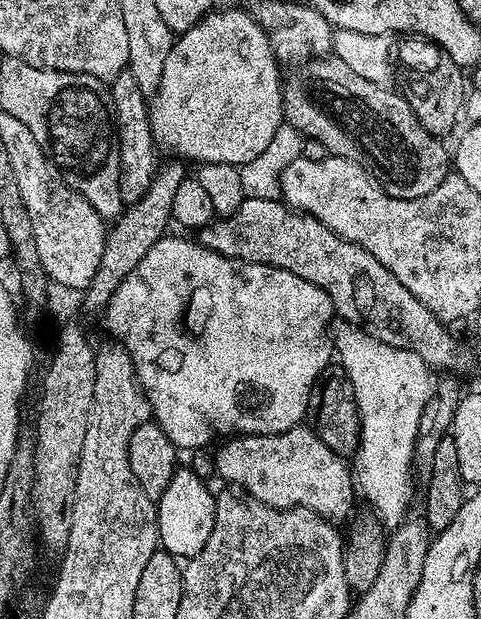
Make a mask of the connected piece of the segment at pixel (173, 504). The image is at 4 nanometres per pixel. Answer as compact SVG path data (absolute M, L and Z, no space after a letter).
M189 469L175 470L168 489L156 501L158 508L158 542L161 550L185 561L198 555L214 528L216 495L209 491L207 480Z

